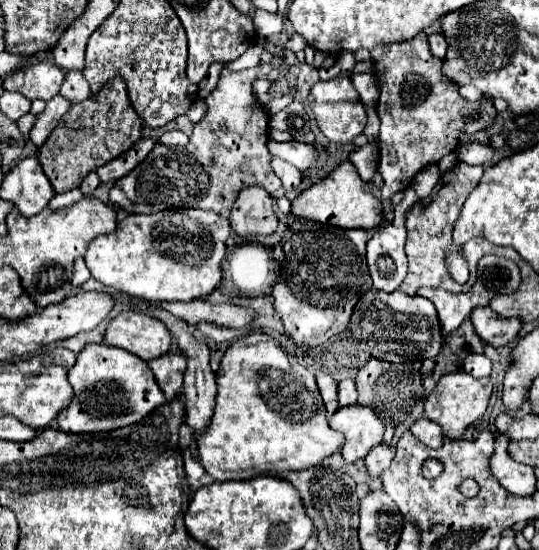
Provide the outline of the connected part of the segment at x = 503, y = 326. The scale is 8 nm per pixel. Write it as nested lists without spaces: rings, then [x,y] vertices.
[[[474,307],[472,315],[470,315],[476,333],[482,337],[482,341],[500,347],[510,343],[512,339],[518,337],[520,329],[522,329],[522,321],[520,319],[502,319],[498,315],[494,315],[494,311],[490,311],[490,307]]]

